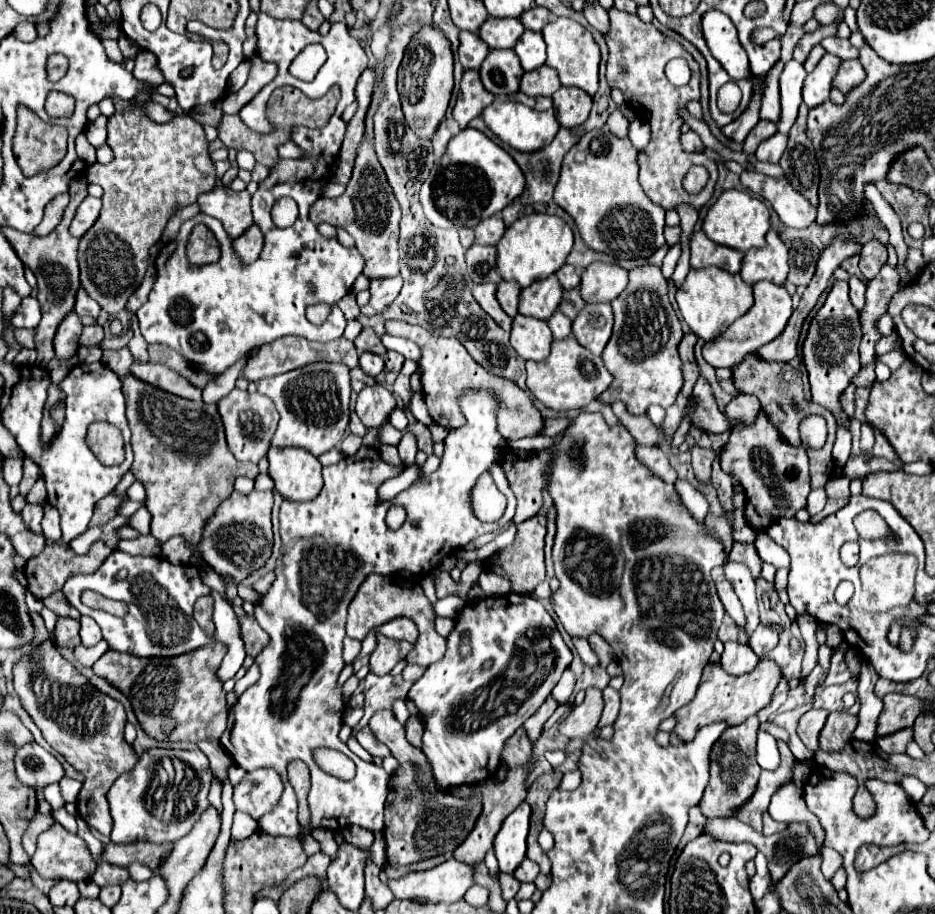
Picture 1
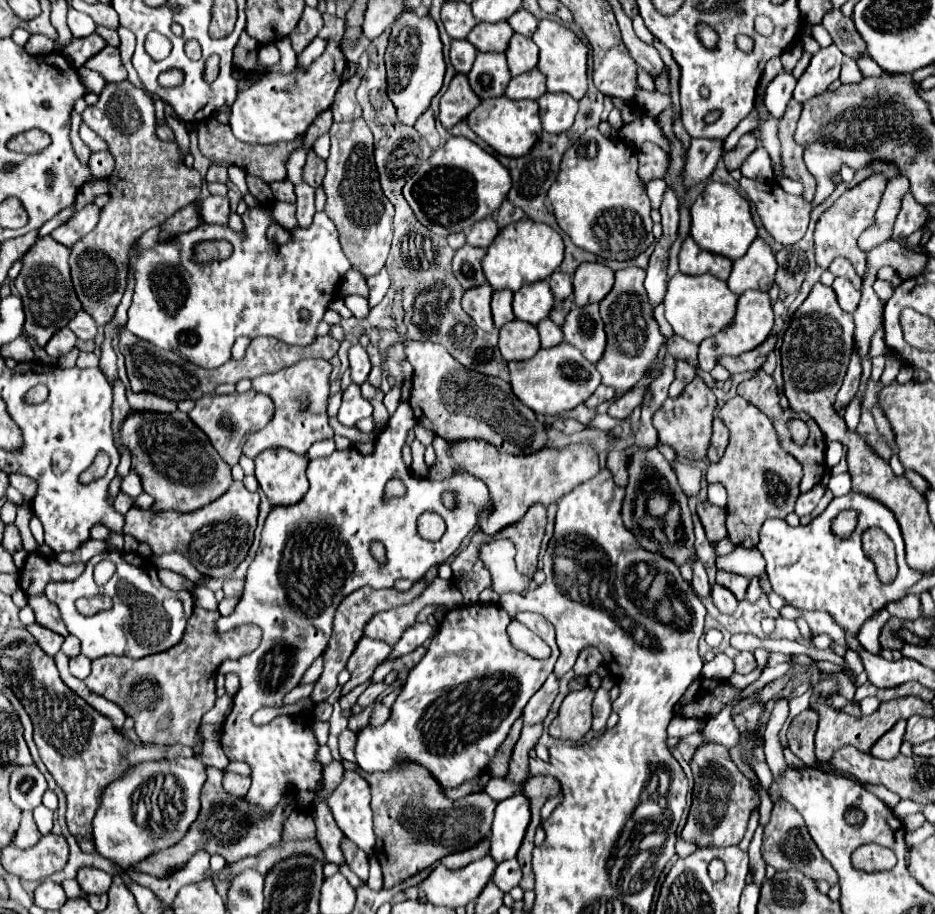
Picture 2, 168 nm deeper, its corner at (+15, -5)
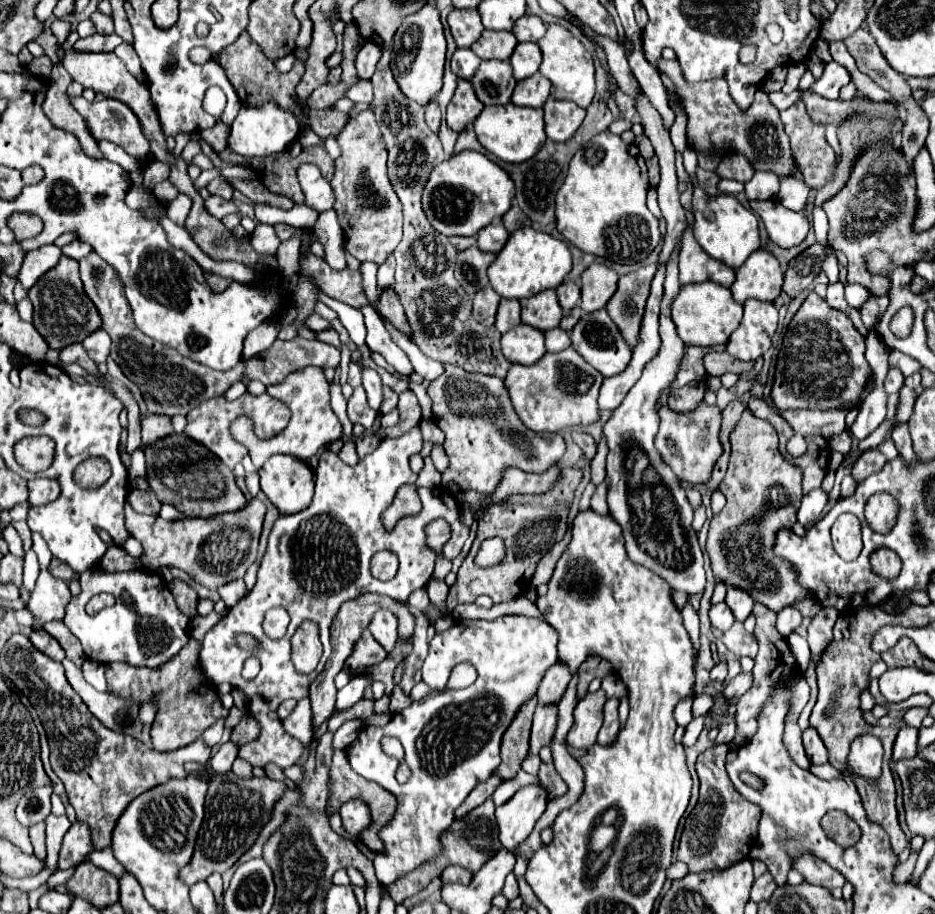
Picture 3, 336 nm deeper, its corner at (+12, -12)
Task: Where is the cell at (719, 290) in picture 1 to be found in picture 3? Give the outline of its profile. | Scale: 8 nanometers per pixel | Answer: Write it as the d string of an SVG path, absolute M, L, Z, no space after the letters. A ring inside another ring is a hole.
M692 283L684 285L672 305L672 319L678 327L680 339L686 345L700 345L700 347L712 347L712 345L726 345L732 331L740 325L742 319L742 305L732 299L730 289L714 283Z

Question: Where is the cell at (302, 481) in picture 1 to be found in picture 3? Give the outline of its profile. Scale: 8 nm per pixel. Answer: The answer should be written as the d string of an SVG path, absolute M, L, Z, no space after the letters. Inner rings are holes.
M272 455L260 469L260 489L282 513L298 513L314 493L314 471L292 455Z

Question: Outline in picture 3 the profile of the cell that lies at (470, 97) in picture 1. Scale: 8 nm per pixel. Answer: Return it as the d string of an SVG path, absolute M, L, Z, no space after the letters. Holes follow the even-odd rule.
M458 79L458 87L456 93L452 97L452 101L448 103L448 111L446 111L446 123L452 131L460 133L468 123L472 123L480 111L484 109L484 105L478 101L472 83Z

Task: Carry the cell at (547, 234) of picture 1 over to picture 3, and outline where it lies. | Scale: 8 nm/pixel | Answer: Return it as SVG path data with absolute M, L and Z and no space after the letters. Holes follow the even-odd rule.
M522 227L514 231L498 253L496 261L488 267L488 277L492 289L506 299L522 299L532 297L544 289L558 287L568 273L572 271L572 255L564 241L554 239L544 231L536 231L532 227Z

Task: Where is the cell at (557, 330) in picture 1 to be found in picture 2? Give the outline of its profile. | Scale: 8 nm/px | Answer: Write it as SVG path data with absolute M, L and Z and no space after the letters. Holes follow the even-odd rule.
M549 318L541 320L537 324L537 330L539 330L539 336L541 336L541 346L543 348L551 348L551 346L557 346L559 342L563 342L563 332L559 326L555 326Z

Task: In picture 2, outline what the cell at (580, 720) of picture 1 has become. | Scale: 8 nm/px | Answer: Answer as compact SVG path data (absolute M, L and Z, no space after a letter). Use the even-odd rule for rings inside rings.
M585 686L577 692L567 694L557 718L549 726L549 734L559 740L581 740L591 730L591 702L595 690Z

